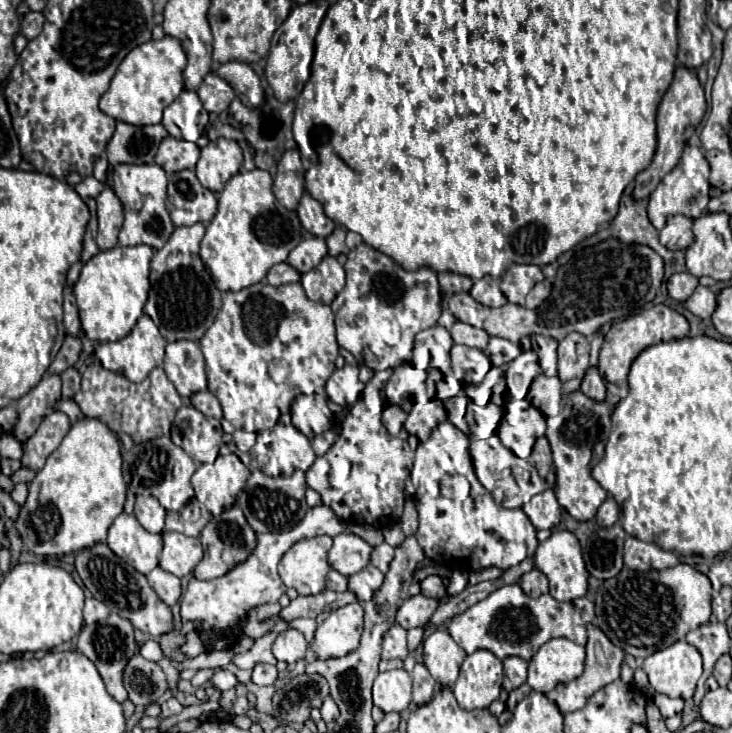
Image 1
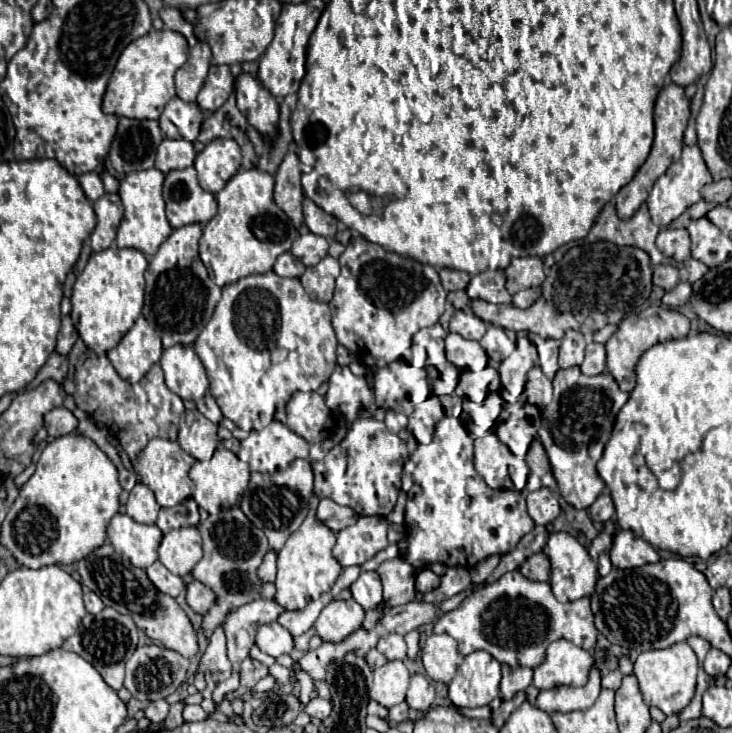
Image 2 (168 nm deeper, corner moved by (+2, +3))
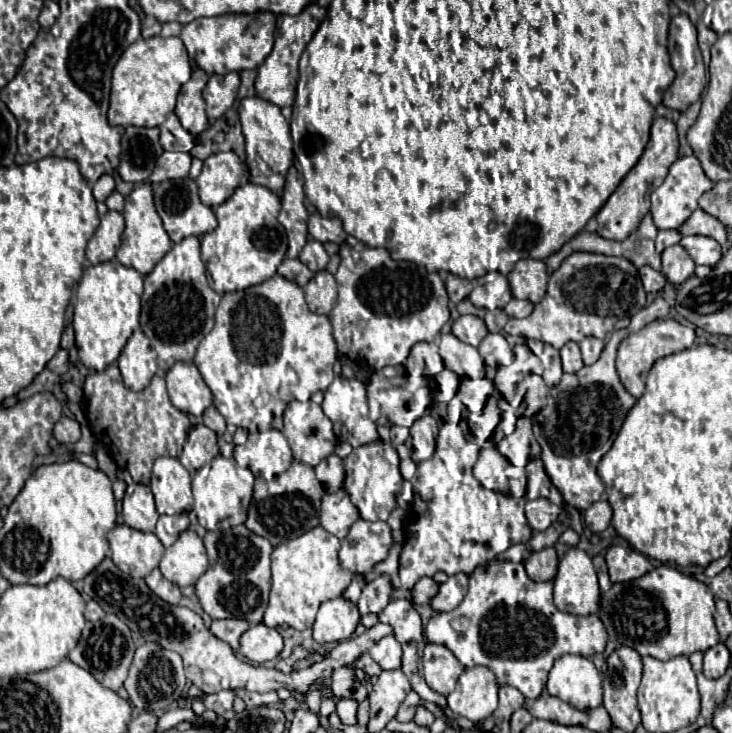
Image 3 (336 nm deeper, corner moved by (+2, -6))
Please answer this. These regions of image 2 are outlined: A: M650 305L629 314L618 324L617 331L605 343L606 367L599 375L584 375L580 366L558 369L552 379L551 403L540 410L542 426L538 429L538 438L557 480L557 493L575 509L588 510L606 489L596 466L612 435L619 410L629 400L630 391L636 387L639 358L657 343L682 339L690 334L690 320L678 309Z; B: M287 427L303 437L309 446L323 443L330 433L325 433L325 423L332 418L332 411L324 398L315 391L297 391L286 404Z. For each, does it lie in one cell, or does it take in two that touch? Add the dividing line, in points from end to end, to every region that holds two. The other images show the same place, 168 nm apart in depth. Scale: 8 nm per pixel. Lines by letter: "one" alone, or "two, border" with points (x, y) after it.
A: two, border (605, 370), (623, 390), (629, 392)
B: one

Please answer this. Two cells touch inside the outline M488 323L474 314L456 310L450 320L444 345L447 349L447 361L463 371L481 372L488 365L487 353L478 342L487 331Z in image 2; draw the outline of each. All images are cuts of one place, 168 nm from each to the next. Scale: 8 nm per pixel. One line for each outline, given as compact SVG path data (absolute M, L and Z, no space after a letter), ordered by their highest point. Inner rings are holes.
M456 310L450 320L448 332L457 333L465 339L472 339L479 342L487 331L488 323L474 314L465 313L463 310Z
M448 332L444 345L447 349L447 361L451 361L459 371L469 369L468 371L481 372L488 365L487 353L477 341Z

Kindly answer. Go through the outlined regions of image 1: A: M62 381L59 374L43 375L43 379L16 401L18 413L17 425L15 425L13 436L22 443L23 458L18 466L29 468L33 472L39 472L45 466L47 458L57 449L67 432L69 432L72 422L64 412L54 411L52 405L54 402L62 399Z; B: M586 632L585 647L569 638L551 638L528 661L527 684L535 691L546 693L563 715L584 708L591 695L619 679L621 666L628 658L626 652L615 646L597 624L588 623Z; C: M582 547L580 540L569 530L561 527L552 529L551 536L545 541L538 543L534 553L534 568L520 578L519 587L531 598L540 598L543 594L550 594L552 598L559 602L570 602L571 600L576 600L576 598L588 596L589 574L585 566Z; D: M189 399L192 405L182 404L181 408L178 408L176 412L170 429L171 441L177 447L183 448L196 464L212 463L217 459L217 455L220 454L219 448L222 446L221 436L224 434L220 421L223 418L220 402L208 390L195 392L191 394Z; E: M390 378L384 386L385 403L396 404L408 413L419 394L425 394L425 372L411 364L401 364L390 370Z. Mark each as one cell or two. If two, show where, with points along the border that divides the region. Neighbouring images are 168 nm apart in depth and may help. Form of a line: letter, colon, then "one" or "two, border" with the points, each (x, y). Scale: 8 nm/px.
A: two, border (53, 410), (40, 422), (34, 432), (21, 442)
B: two, border (585, 647), (582, 671), (573, 679), (559, 682), (545, 692)
C: two, border (534, 568), (536, 567), (546, 577), (548, 593)
D: two, border (192, 405), (202, 413), (215, 417), (219, 421)
E: one

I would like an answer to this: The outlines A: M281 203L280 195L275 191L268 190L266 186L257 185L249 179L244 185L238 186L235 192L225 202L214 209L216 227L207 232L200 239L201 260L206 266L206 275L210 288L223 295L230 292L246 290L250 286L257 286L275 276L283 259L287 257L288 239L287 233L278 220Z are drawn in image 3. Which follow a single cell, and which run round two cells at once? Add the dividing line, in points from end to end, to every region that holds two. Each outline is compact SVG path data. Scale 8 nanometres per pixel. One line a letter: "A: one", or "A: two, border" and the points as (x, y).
A: one

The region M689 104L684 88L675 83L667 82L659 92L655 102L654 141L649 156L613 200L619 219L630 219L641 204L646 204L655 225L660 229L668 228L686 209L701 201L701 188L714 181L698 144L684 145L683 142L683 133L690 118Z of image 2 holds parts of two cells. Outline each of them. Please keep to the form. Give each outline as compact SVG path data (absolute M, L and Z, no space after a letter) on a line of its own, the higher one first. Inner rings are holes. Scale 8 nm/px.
M667 82L661 92L659 92L655 102L654 141L649 156L643 165L639 167L635 176L631 178L631 181L628 181L617 192L613 200L619 219L626 220L633 217L635 212L641 207L641 204L646 204L649 192L655 181L667 171L673 161L677 161L680 158L680 153L684 147L683 133L685 133L685 128L688 125L687 121L690 118L689 104L690 100L684 95L684 88L675 85L675 83Z
M698 144L684 145L680 158L673 161L671 166L655 181L649 192L646 205L651 216L651 220L658 225L660 229L668 228L668 225L675 219L682 216L686 209L691 208L698 201L701 201L701 188L704 185L712 183L712 175L703 159Z

